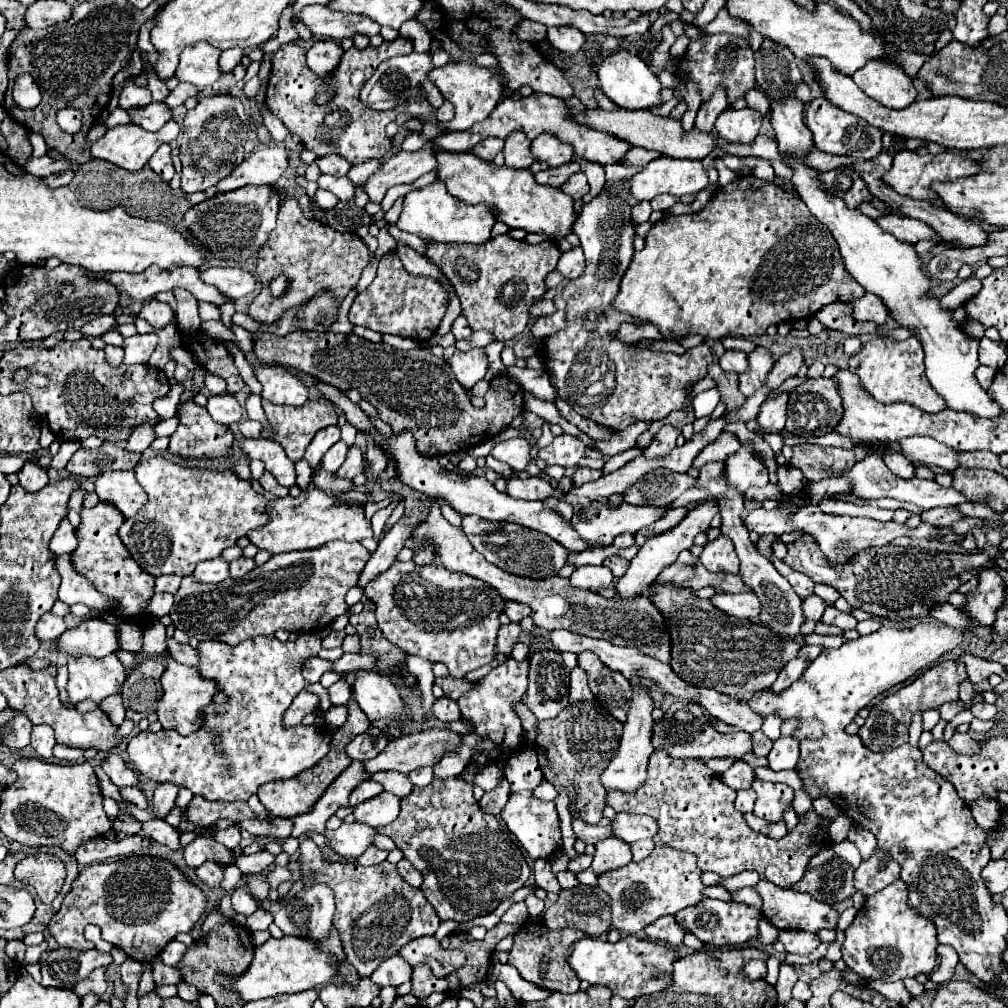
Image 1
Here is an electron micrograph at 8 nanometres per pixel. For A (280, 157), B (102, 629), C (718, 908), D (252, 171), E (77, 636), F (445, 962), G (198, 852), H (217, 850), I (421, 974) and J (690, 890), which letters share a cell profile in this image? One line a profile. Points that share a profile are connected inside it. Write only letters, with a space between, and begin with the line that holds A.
A D
B E
C
F
G H
I
J

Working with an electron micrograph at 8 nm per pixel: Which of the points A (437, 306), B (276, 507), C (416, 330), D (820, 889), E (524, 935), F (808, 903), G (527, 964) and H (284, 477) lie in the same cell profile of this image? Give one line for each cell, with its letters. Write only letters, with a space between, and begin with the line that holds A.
A C
B
D
E G
F
H

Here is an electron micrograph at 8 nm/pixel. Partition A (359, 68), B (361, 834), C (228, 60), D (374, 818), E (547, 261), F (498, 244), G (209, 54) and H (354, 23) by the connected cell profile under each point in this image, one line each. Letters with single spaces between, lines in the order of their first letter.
A
B
C
D
E F
G
H

